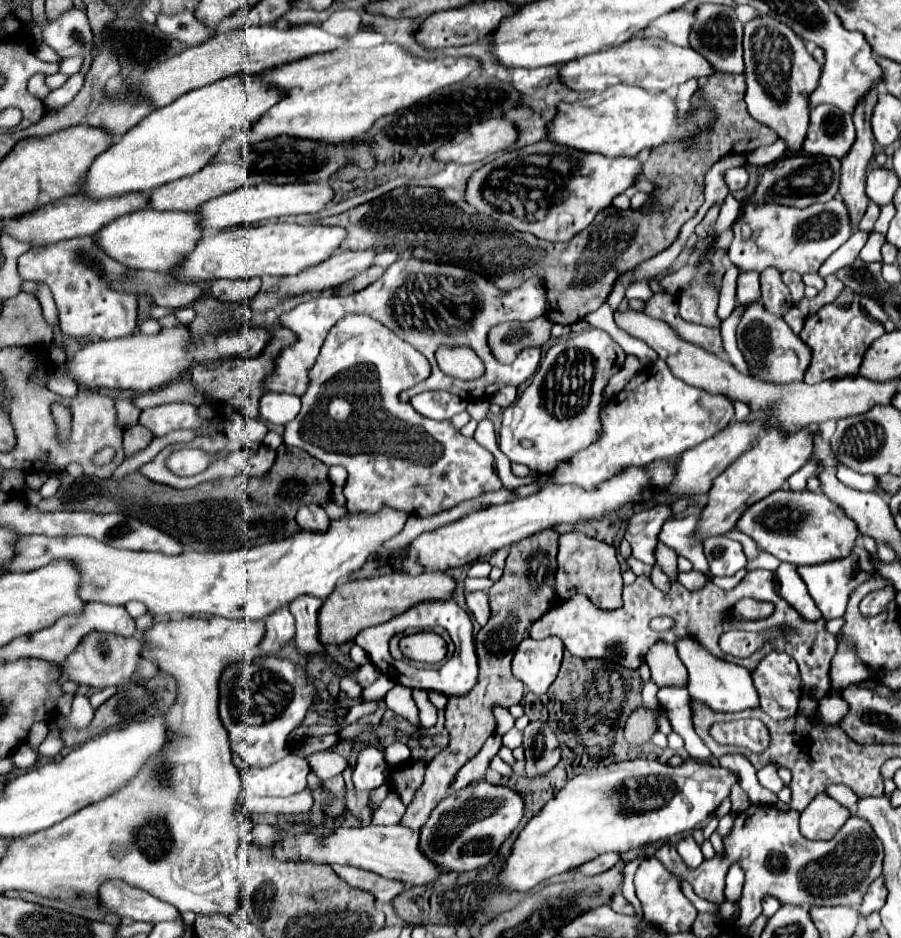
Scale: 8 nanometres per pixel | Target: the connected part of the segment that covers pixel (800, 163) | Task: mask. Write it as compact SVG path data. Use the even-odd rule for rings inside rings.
M806 154L780 158L756 178L756 188L752 194L744 196L738 216L742 214L746 204L764 204L764 196L768 198L768 204L782 204L796 208L806 208L816 202L828 202L838 194L838 186L840 186L838 170L840 170L840 160L836 158L810 158Z

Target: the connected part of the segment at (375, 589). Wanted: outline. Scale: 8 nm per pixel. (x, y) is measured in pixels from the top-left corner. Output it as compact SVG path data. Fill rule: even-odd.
M424 572L418 576L408 574L392 574L382 578L370 580L342 580L336 584L336 592L328 596L324 606L318 614L318 628L320 628L320 642L326 644L344 644L352 642L356 634L368 626L376 626L388 622L392 616L406 612L408 608L424 602L424 600L450 600L456 590L456 582L446 572Z

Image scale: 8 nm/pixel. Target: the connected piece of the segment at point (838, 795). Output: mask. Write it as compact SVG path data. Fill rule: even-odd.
M828 786L826 790L824 790L828 796L832 796L836 802L840 802L842 806L846 806L846 808L854 808L856 806L856 802L858 802L858 796L848 788L848 786Z

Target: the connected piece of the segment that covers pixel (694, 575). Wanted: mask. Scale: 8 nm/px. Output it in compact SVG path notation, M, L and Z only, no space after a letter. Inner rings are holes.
M694 568L690 572L678 572L678 582L689 590L698 590L708 582L704 580L702 572L696 572Z

